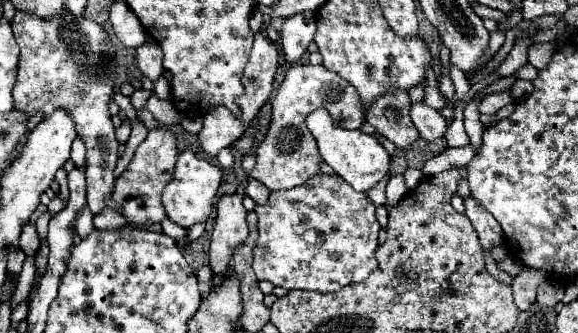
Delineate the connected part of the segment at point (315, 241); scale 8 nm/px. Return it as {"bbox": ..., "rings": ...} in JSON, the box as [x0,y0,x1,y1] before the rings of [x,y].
{"bbox":[252,173,378,293],"rings":[[[316,173],[306,183],[286,189],[272,191],[266,205],[256,205],[258,215],[258,241],[254,247],[252,269],[258,279],[266,279],[276,287],[284,289],[308,289],[318,293],[332,293],[344,285],[364,281],[376,263],[374,251],[378,247],[378,219],[376,207],[366,193],[354,191],[342,177]]]}

